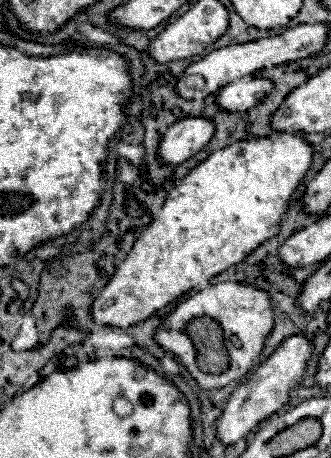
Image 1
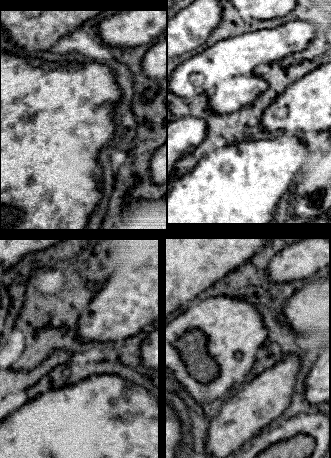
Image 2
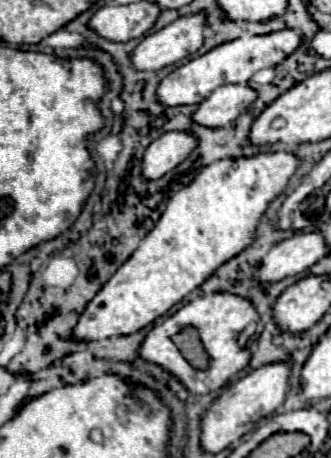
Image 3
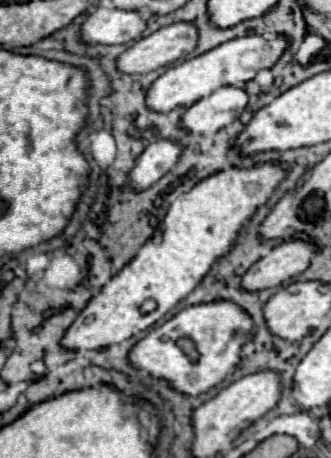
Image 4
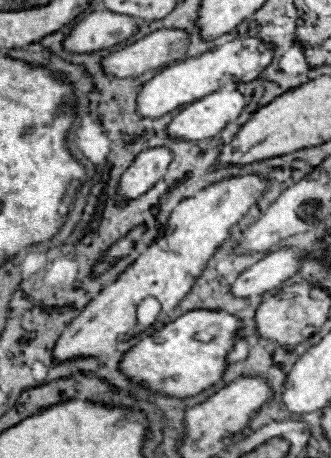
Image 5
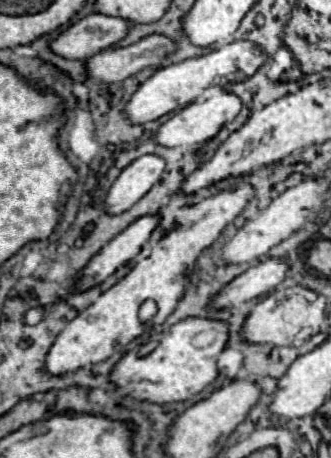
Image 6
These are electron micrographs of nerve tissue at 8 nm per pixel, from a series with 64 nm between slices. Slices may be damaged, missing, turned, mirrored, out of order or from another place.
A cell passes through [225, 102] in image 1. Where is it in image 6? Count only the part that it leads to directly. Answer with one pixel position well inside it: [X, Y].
[201, 121]

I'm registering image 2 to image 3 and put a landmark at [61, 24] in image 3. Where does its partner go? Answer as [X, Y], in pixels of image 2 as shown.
[62, 35]

